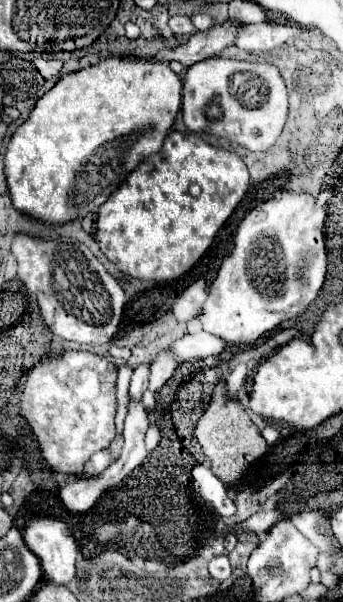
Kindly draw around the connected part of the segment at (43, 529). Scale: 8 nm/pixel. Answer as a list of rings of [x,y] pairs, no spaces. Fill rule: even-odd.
[[[30,512],[24,528],[24,540],[40,558],[42,570],[50,582],[68,584],[74,578],[78,546],[68,524],[54,518],[32,516]]]

